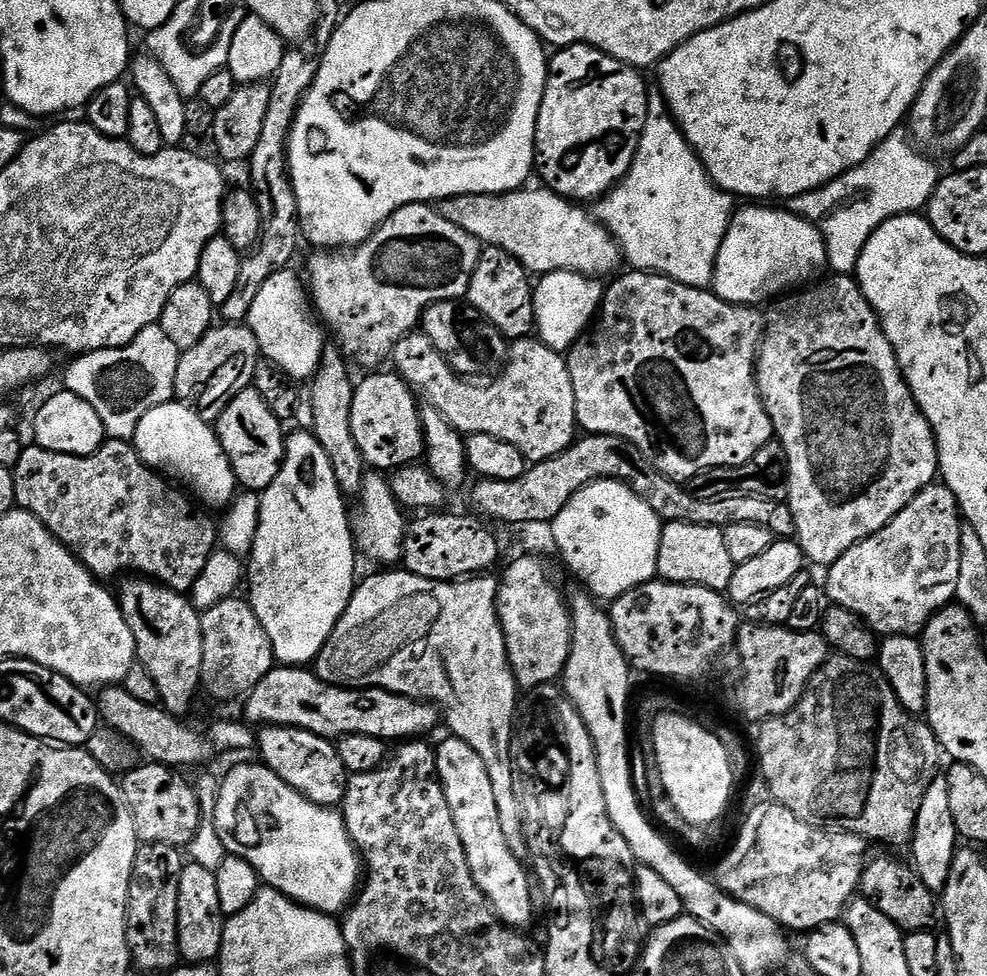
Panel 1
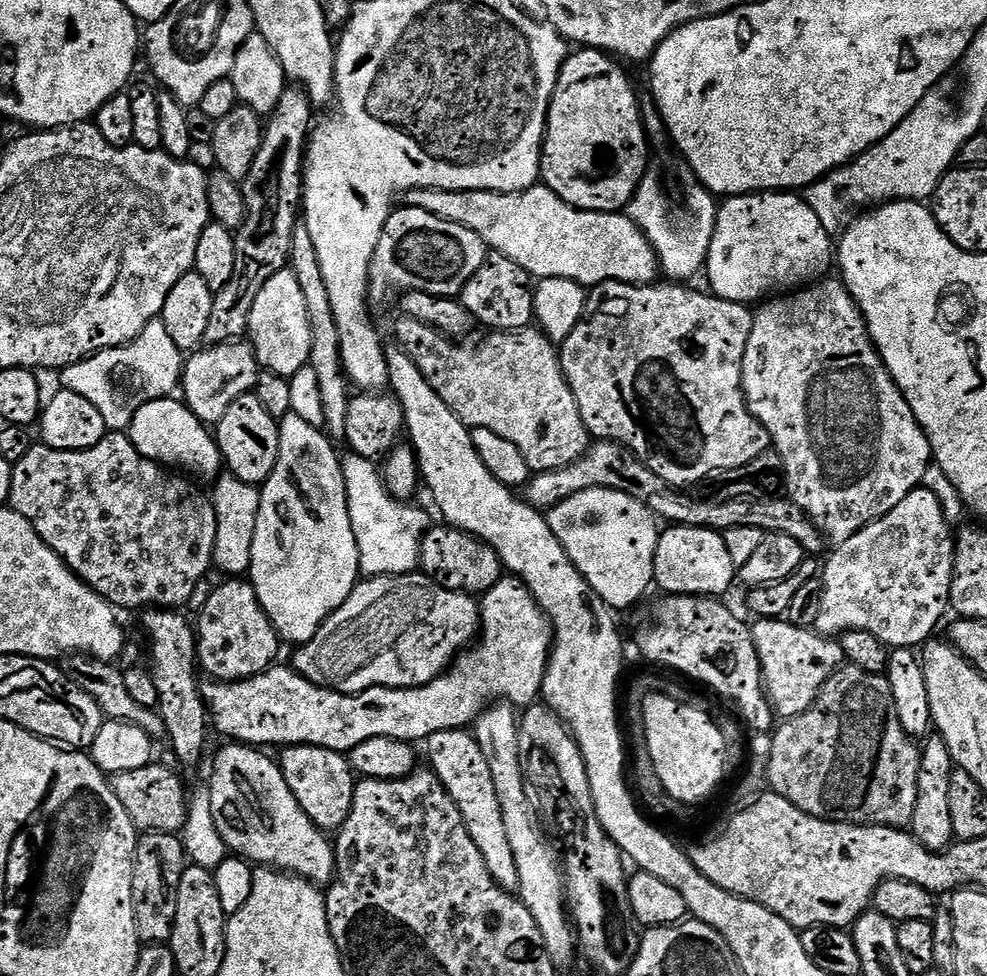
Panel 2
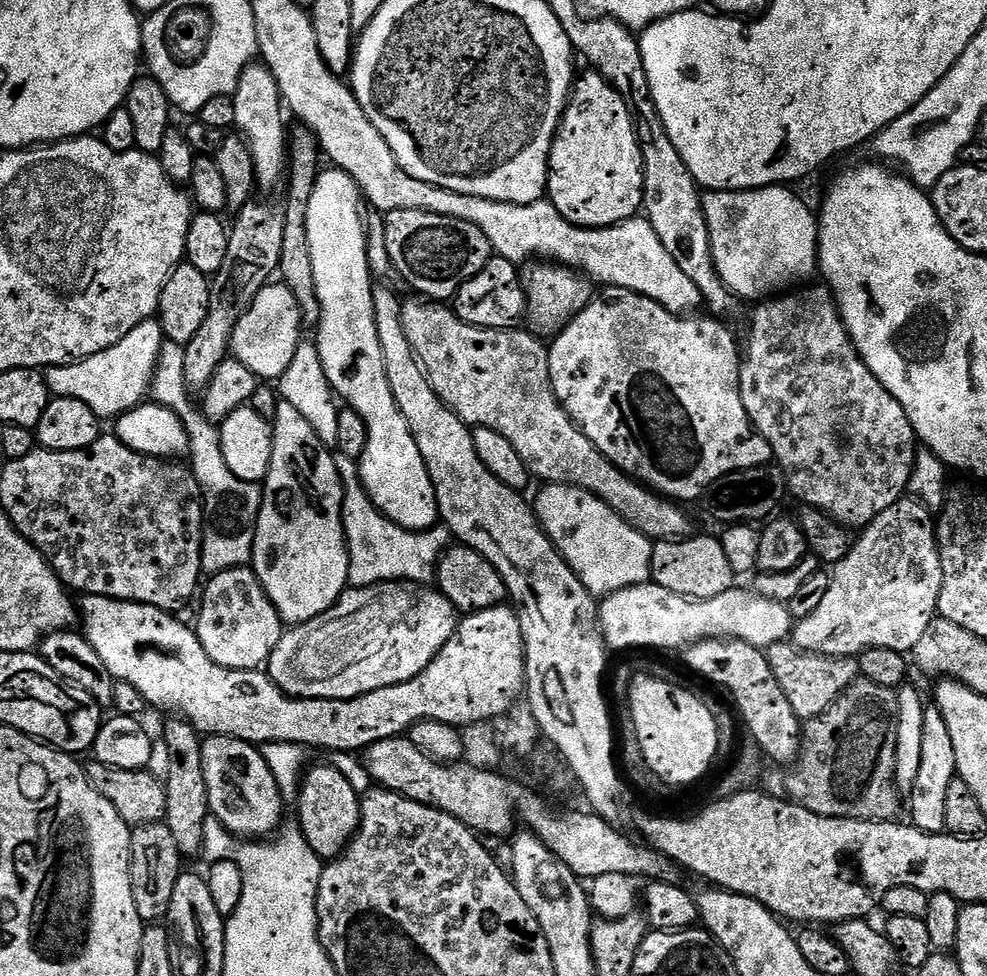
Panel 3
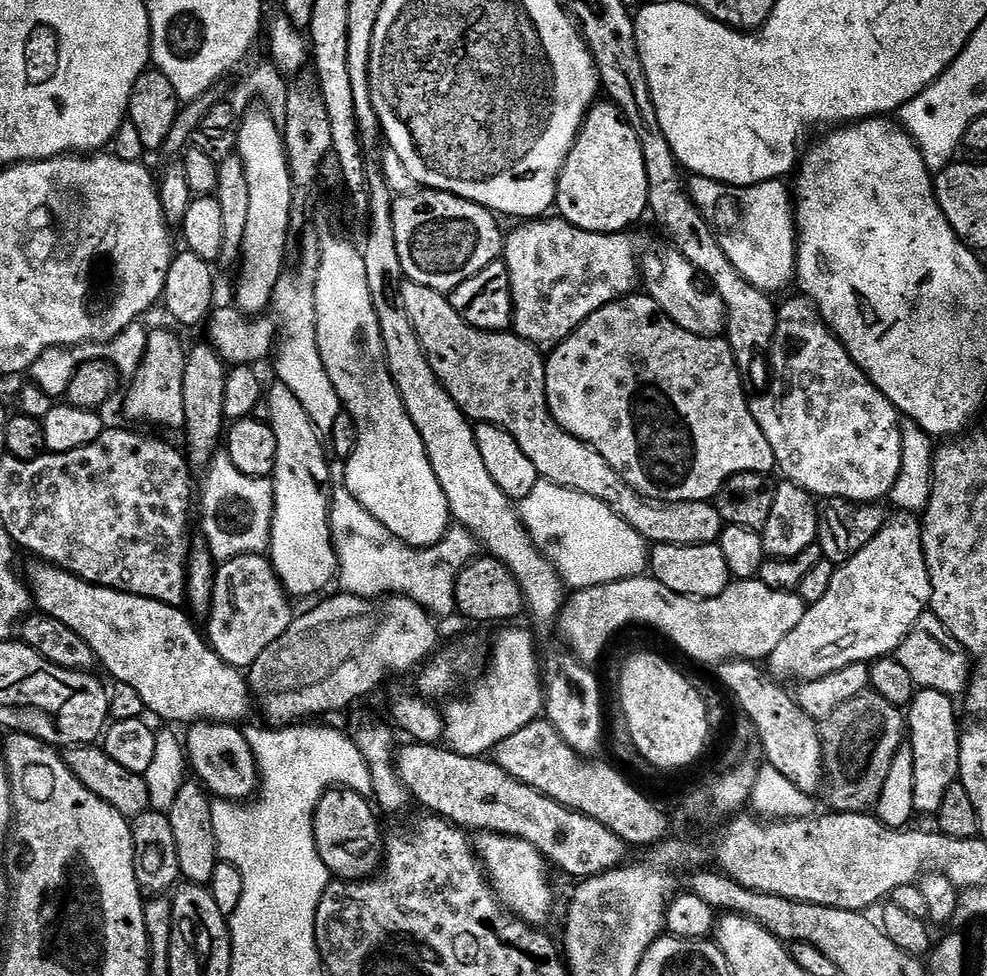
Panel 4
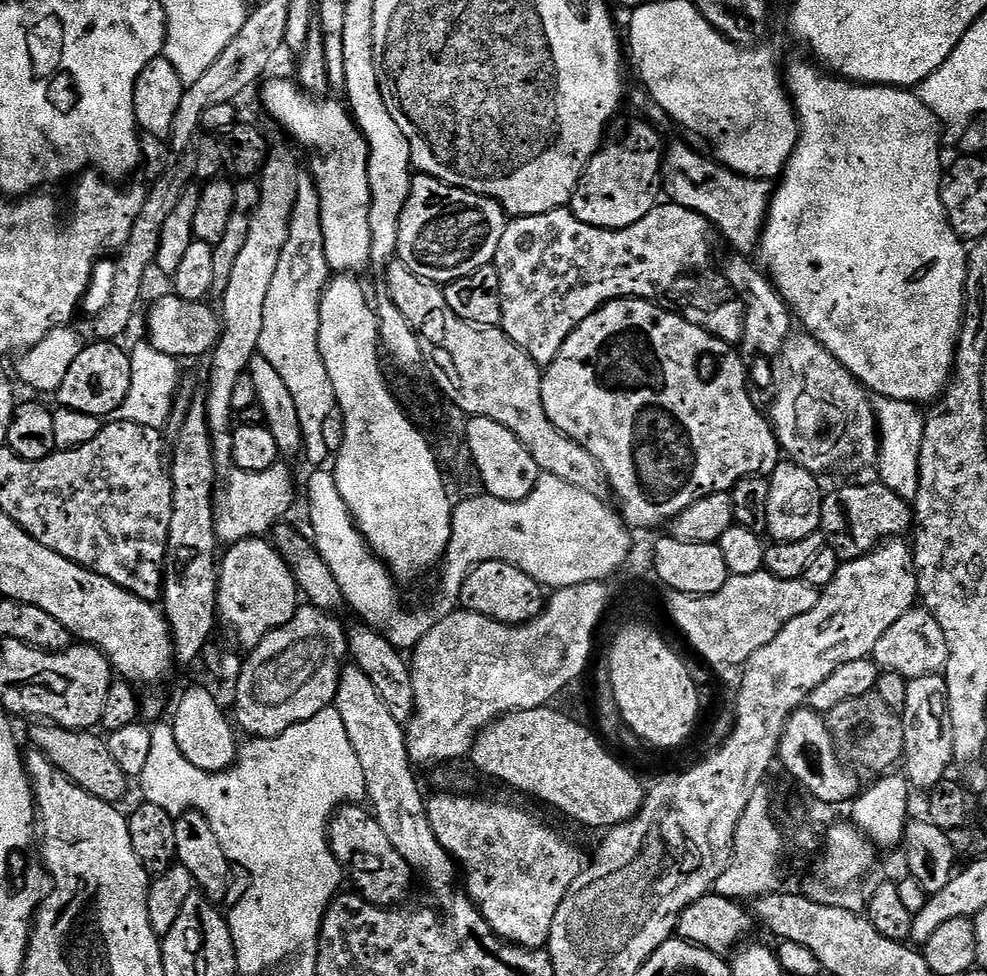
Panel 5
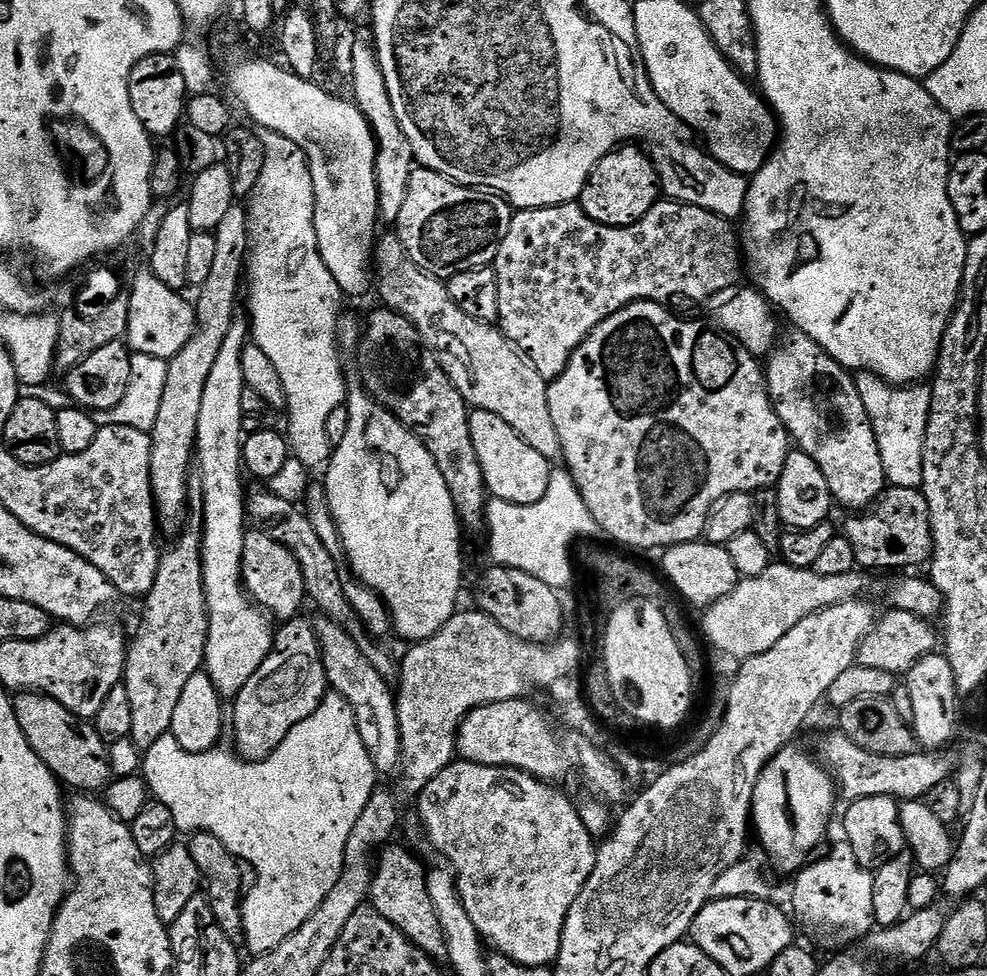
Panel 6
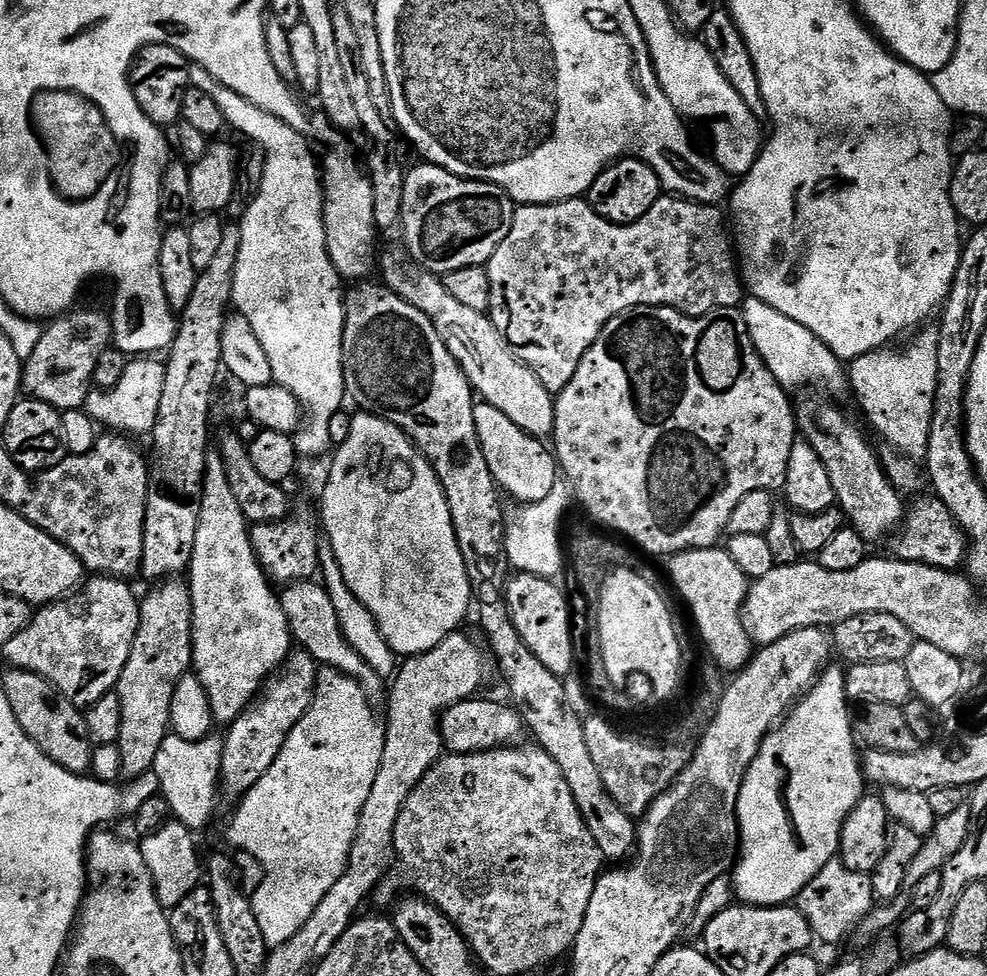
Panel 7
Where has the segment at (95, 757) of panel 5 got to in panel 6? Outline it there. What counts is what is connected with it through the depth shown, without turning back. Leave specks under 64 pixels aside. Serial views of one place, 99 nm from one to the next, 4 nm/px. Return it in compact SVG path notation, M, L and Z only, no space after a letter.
M40 692L19 693L12 701L12 709L22 734L26 734L26 742L30 742L30 750L42 758L65 789L77 788L75 791L80 794L100 794L107 789L114 776L110 748L98 734L95 723L75 716L62 702Z

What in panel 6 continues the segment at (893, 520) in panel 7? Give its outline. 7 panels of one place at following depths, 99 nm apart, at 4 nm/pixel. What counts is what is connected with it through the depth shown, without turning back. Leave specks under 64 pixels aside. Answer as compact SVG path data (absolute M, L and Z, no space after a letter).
M792 330L789 333L784 340L784 349L771 357L773 360L769 362L768 368L766 364L766 383L768 394L772 397L772 409L787 430L791 443L799 451L810 454L814 462L818 462L818 470L822 470L826 477L826 486L830 486L833 501L839 507L841 504L844 508L852 508L848 510L867 509L884 493L886 481L882 456L878 454L878 444L866 414L866 406L862 406L862 398L858 398L853 373L830 358L830 354L826 354L826 350L819 348L804 332Z

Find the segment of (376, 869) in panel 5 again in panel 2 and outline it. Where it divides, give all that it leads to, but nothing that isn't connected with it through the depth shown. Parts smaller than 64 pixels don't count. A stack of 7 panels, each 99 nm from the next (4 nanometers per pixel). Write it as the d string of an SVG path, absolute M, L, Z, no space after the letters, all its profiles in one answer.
M309 744L288 746L281 752L284 753L278 756L278 763L294 798L298 798L298 806L306 810L310 822L314 822L321 832L339 833L352 809L354 790L358 783L349 757L342 752Z

